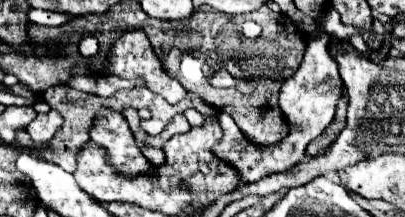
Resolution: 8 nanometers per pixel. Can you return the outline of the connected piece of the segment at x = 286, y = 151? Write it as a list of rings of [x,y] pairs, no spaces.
[[[316,30],[312,36],[308,36],[308,48],[306,48],[306,54],[304,54],[304,60],[302,60],[298,72],[282,84],[280,108],[284,110],[284,114],[290,122],[290,134],[286,138],[282,138],[278,144],[272,144],[272,146],[254,144],[246,138],[244,132],[240,132],[240,128],[236,126],[232,116],[226,116],[226,114],[218,116],[222,130],[224,130],[224,138],[222,138],[222,144],[218,144],[218,148],[214,148],[214,152],[218,152],[218,156],[222,156],[222,160],[230,160],[230,164],[234,164],[234,168],[238,168],[242,182],[256,182],[268,174],[284,172],[284,170],[296,166],[298,162],[302,162],[306,158],[308,142],[314,140],[316,136],[320,136],[320,132],[324,132],[324,128],[332,122],[336,102],[342,94],[342,78],[338,76],[336,62],[330,58],[330,54],[326,50],[328,42],[330,42],[330,36],[322,30]]]

